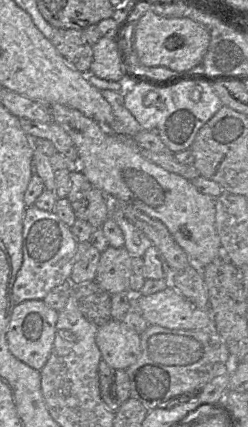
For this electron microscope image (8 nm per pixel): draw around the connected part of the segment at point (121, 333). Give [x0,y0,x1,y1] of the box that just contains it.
[96,319,141,370]

